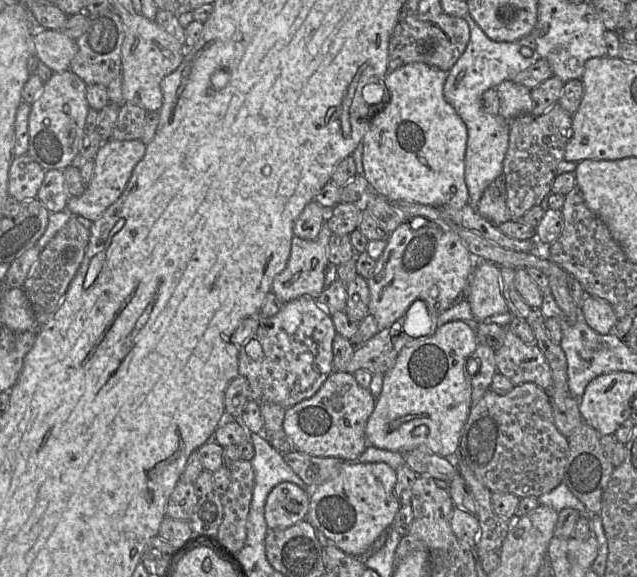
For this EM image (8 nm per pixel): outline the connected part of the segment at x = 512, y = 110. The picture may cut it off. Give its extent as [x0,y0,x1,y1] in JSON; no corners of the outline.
[492,81,533,121]

